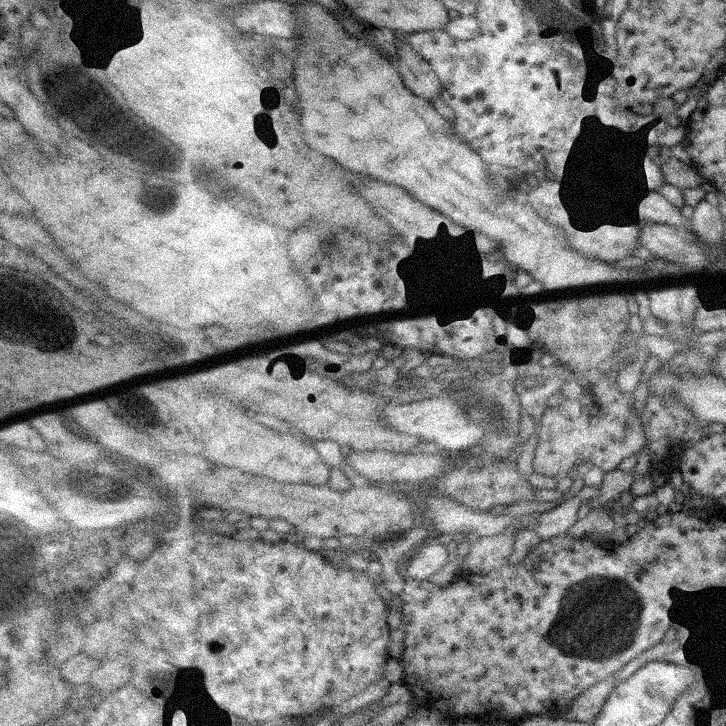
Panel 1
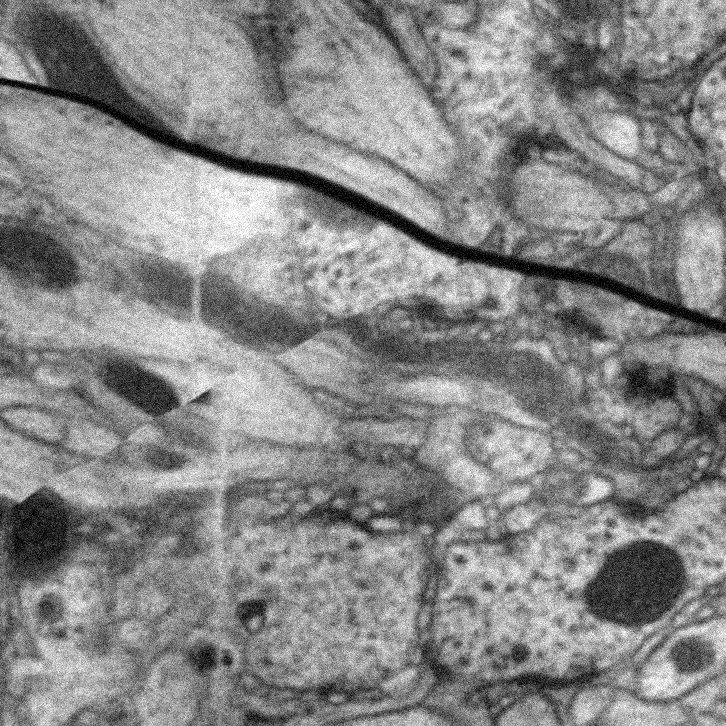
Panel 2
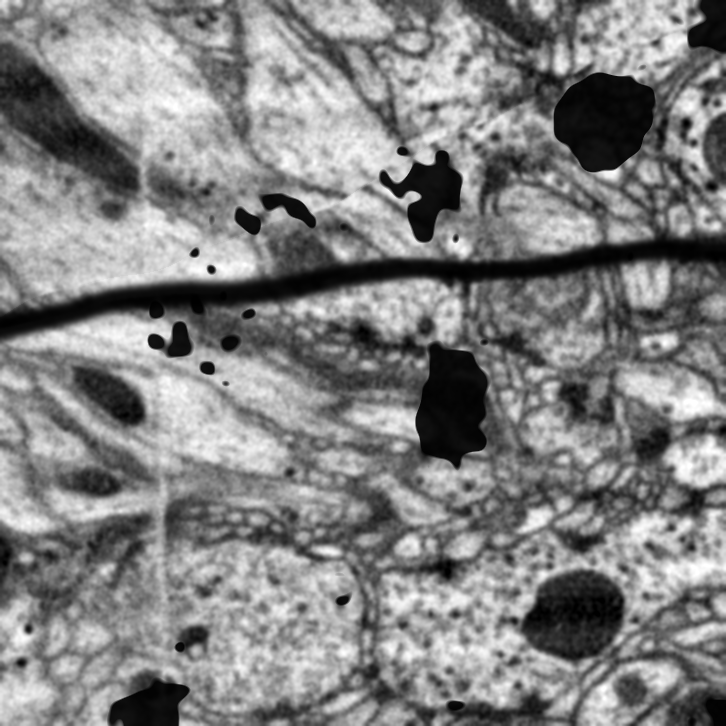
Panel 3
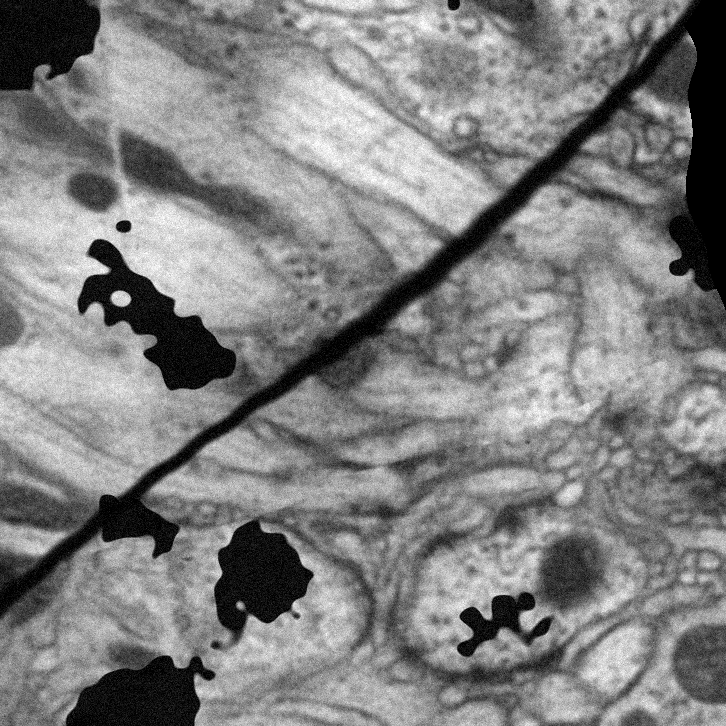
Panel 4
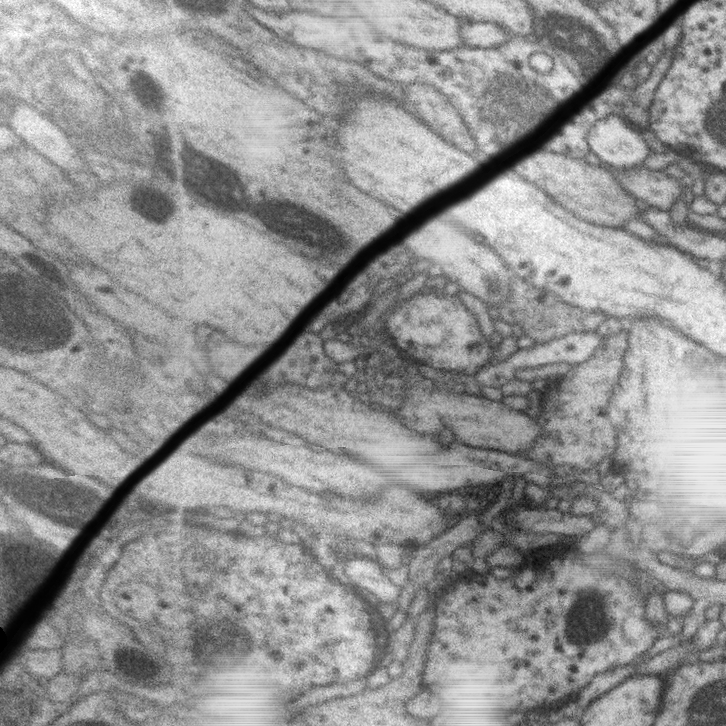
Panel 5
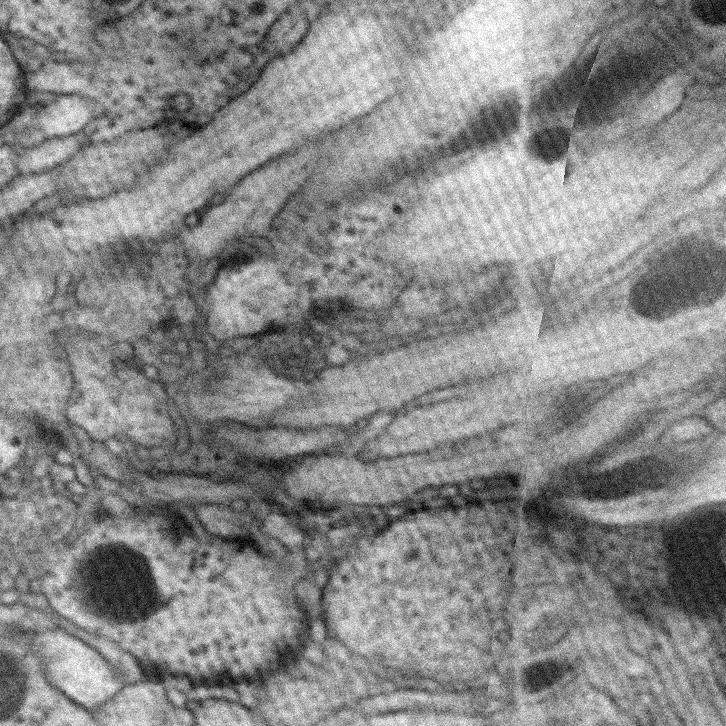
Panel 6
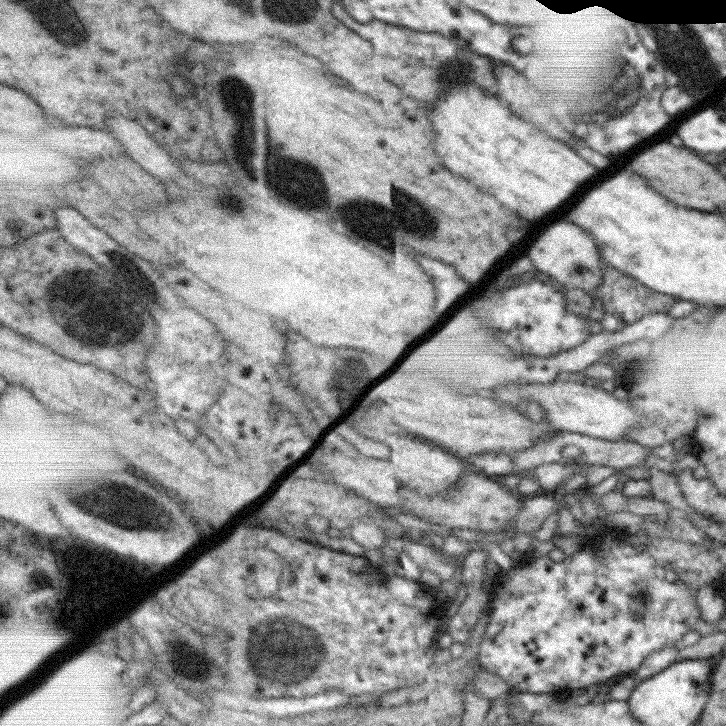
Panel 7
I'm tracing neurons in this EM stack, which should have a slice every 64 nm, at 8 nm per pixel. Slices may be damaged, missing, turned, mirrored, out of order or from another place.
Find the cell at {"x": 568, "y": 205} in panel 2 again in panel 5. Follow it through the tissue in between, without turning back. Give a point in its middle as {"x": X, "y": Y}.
{"x": 593, "y": 193}

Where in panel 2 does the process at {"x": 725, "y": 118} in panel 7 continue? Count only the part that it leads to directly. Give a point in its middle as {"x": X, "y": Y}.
{"x": 620, "y": 132}

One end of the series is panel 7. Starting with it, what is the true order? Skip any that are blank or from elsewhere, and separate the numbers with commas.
7, 5, 4, 6, 1, 3, 2

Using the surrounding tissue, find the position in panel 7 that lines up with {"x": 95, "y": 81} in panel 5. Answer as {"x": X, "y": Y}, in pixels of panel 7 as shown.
{"x": 183, "y": 86}

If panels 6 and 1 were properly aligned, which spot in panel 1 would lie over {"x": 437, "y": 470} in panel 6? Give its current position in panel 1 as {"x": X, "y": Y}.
{"x": 271, "y": 500}

